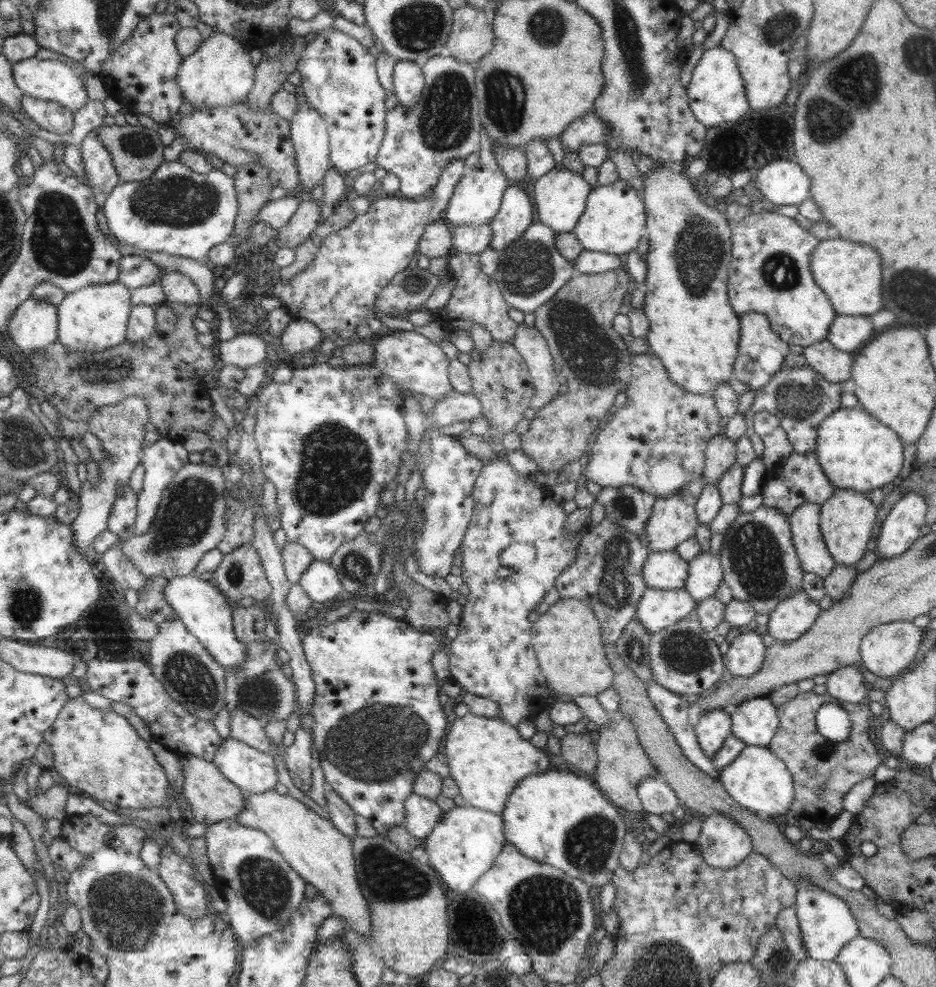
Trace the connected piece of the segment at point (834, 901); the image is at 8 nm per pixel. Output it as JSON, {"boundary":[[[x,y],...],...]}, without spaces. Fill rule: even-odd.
{"boundary":[[[800,879],[797,886],[794,908],[798,917],[802,941],[808,957],[816,960],[835,960],[842,947],[860,935],[858,921],[852,915],[848,903],[836,895],[832,895],[812,881]]]}

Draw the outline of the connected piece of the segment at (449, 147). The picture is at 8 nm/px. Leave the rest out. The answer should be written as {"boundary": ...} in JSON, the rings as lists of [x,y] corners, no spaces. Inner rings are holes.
{"boundary":[[[449,54],[447,57],[432,56],[421,65],[421,69],[425,76],[421,100],[415,106],[397,105],[387,113],[383,142],[374,162],[400,180],[400,192],[408,199],[420,199],[430,193],[443,169],[453,160],[465,159],[474,152],[480,152],[481,123],[474,84],[476,68]]]}

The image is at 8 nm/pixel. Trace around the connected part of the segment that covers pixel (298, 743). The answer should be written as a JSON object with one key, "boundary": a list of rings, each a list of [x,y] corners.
{"boundary":[[[298,728],[295,733],[294,743],[285,747],[286,768],[296,785],[305,794],[310,794],[312,786],[312,736],[307,728]]]}

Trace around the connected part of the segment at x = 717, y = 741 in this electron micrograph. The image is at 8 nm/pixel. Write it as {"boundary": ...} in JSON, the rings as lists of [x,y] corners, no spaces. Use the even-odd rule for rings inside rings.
{"boundary":[[[715,709],[706,715],[702,714],[694,731],[704,755],[714,758],[724,741],[732,735],[730,710]]]}

